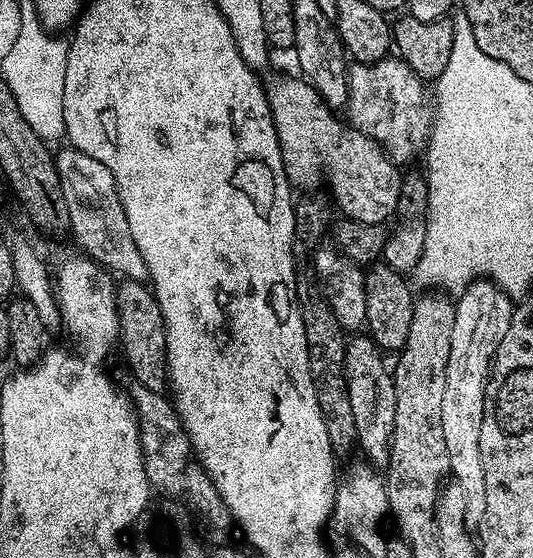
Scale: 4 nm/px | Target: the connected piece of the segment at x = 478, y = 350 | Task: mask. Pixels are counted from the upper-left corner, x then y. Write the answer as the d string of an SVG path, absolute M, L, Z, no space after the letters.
M478 279L456 298L455 327L451 331L451 355L447 359L447 383L443 387L443 440L447 443L449 472L465 496L465 523L480 526L487 499L483 491L483 459L479 455L479 431L483 427L485 392L489 386L493 356L513 318L514 298L488 279Z

